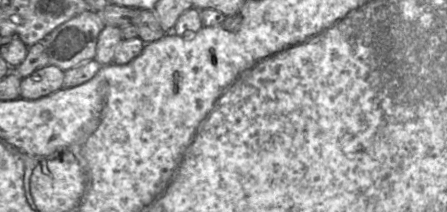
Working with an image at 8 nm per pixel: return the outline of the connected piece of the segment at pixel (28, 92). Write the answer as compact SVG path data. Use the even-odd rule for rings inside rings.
M47 65L21 80L21 98L35 100L63 88L64 71Z

